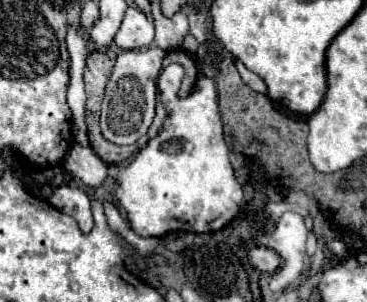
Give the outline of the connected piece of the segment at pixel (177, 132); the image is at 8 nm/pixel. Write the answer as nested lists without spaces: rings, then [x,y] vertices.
[[[168,65],[158,76],[158,91],[166,111],[166,121],[160,133],[154,139],[150,139],[146,147],[138,151],[138,155],[128,163],[128,167],[114,169],[114,179],[118,181],[116,199],[130,217],[132,231],[140,237],[162,237],[168,231],[178,231],[178,229],[194,231],[194,233],[218,231],[238,215],[238,209],[244,203],[242,187],[236,183],[228,153],[224,153],[226,143],[220,123],[216,85],[210,77],[200,77],[196,91],[190,97],[180,99],[178,97],[180,71],[181,65]]]

